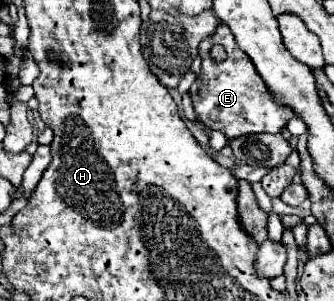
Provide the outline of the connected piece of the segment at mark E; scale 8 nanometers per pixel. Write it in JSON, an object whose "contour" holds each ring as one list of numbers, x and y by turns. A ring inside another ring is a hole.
{"contour":[[219,25,219,29,201,41,199,55,203,59,201,73,197,81,191,85,189,95,199,119,215,131,225,133,227,137,239,137,249,133,281,133,287,127,287,121,295,117,293,109,275,101,273,93,263,85,253,61,237,47,233,33,227,25],[219,43,227,51,227,59,221,65,215,65,209,57,209,49]]}

